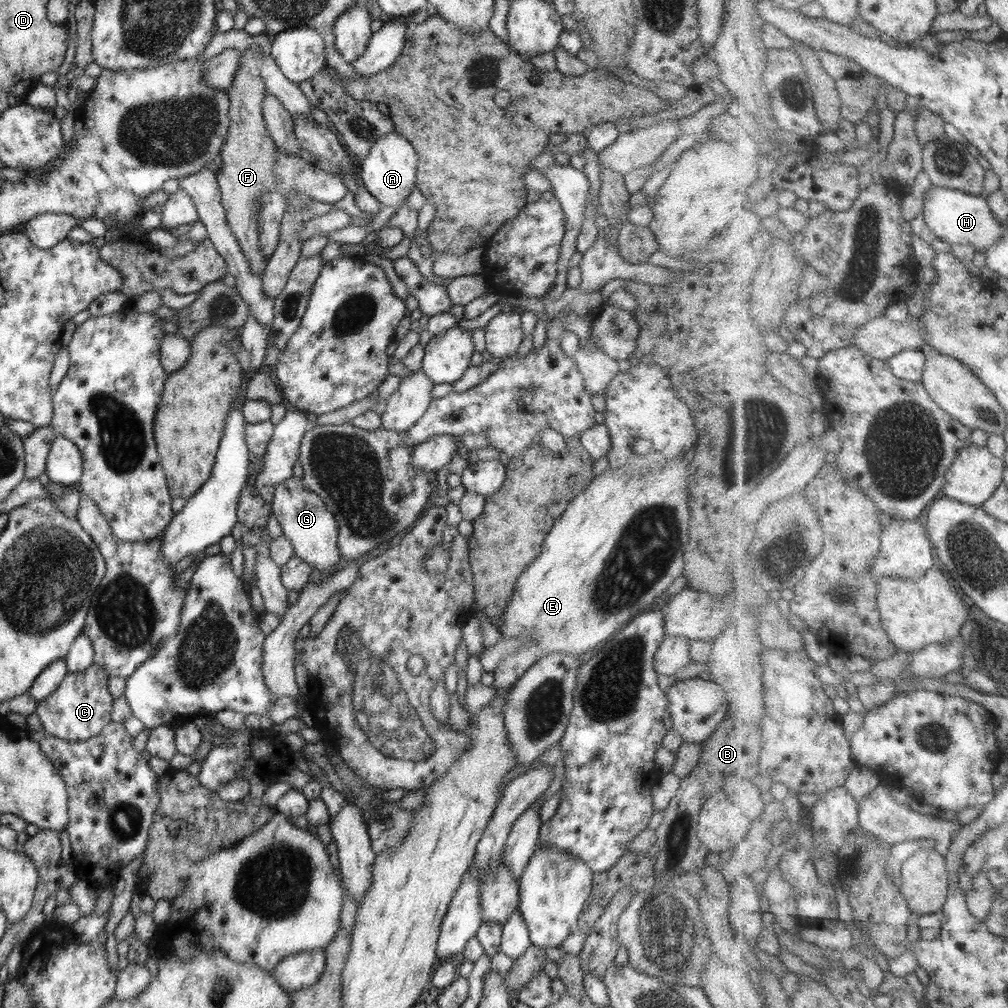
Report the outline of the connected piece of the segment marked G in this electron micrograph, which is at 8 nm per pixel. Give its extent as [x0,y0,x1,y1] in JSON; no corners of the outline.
[270,475,341,574]

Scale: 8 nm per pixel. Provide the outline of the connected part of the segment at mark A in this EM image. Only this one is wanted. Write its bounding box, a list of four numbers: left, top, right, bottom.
[357,131,418,206]

